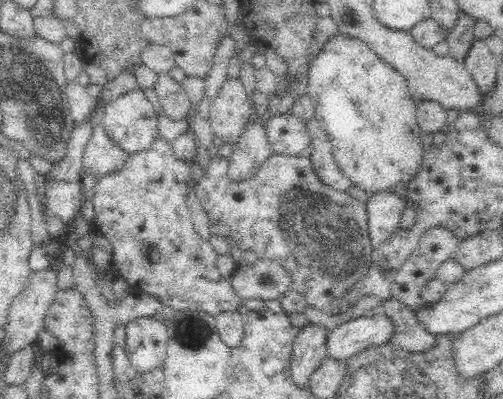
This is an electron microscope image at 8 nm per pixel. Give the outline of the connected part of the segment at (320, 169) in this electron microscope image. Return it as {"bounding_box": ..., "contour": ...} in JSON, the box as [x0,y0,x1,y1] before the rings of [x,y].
{"bounding_box":[306,118,353,192],"contour":[[[314,118],[306,123],[306,128],[313,146],[313,152],[310,156],[313,170],[324,184],[333,189],[338,189],[340,192],[347,192],[353,186],[352,181],[337,166],[333,158],[332,143],[328,140],[324,129]]]}

